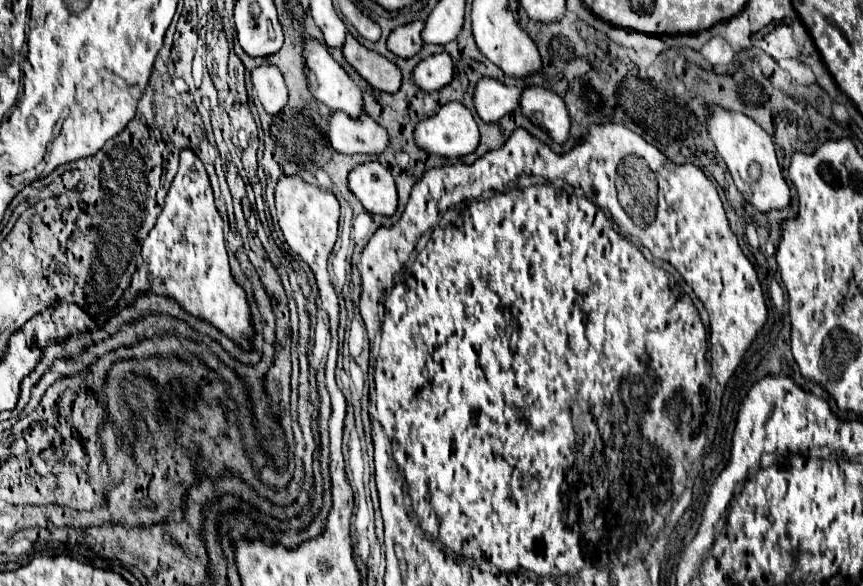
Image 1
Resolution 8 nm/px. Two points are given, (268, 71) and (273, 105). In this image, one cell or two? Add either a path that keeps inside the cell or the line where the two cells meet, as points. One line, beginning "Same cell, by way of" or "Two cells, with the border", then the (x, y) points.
Same cell, by way of (266, 91)

